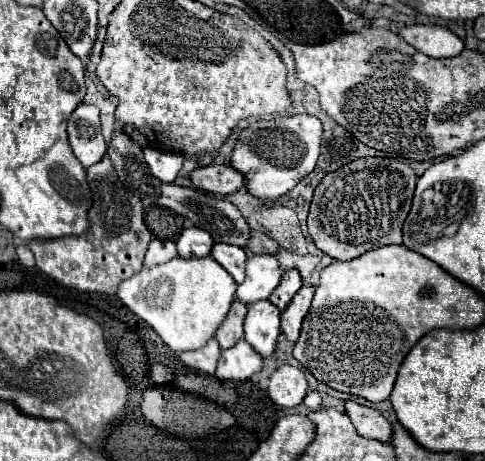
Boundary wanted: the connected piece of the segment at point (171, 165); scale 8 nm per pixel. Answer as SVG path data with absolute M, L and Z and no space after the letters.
M148 146L144 148L143 153L152 175L164 183L172 183L176 179L184 161L180 153L168 153Z

